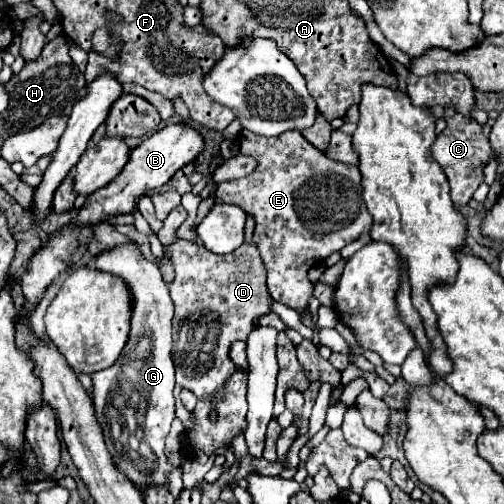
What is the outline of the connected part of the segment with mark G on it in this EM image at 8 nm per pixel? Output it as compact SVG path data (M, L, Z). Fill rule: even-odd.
M119 245L111 251L101 253L95 265L103 273L121 277L133 297L131 331L129 341L115 365L93 373L93 405L99 425L103 427L105 443L111 451L113 463L135 483L139 491L149 485L167 485L173 497L183 489L183 465L189 457L181 457L181 465L171 465L163 453L165 437L169 433L171 421L175 419L175 365L171 357L173 349L173 303L169 297L169 287L161 277L155 263L149 263L137 245ZM147 443L157 443L155 459L145 459Z

